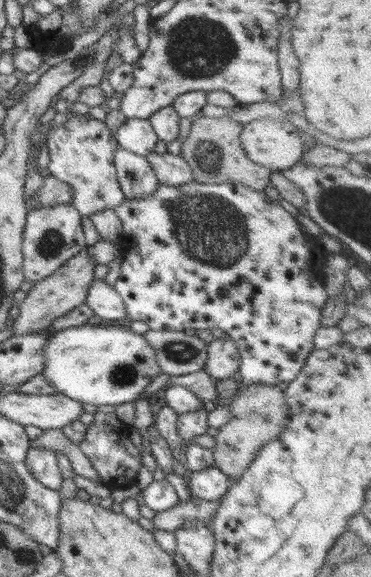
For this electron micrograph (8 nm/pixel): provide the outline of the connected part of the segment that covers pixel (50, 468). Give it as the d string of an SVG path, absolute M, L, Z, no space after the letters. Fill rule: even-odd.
M32 446L27 451L26 465L30 473L46 487L54 491L60 490L62 485L62 472L58 467L57 455L46 448Z

